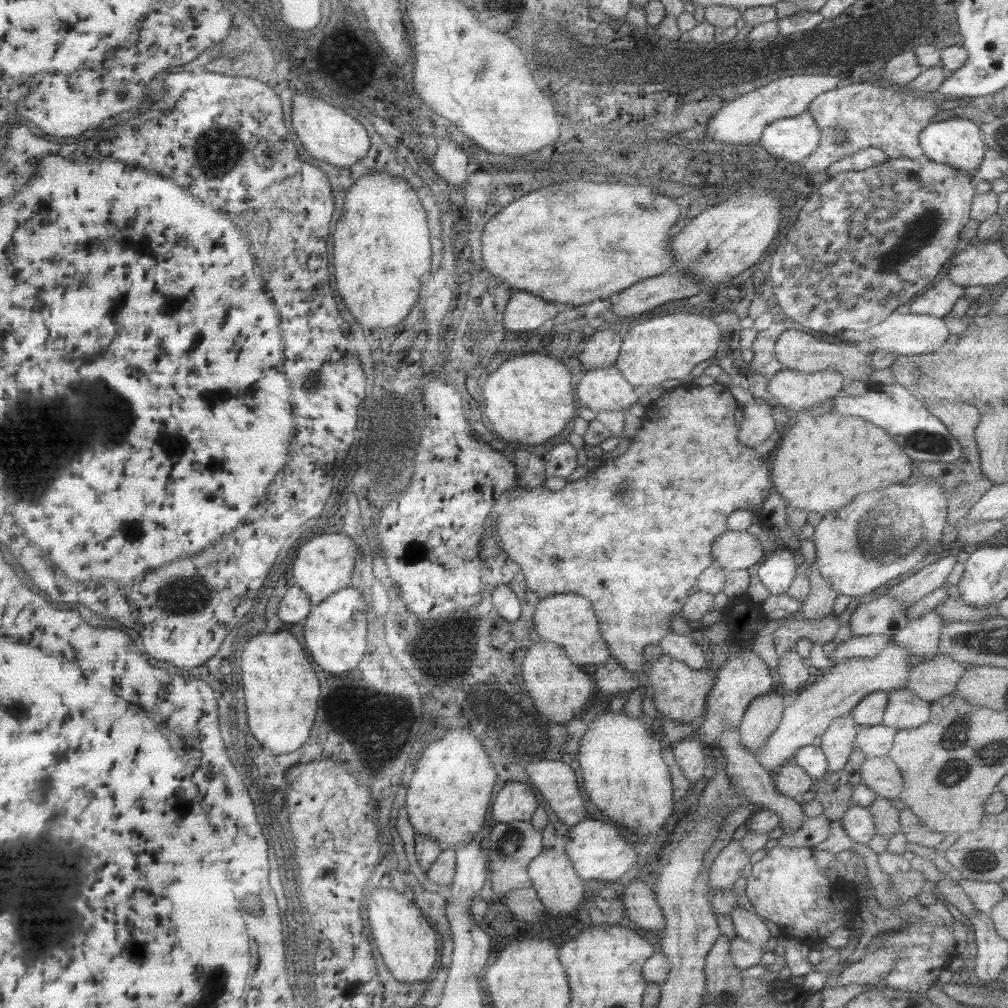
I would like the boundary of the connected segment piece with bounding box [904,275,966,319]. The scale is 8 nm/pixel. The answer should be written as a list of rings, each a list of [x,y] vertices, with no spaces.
[[[944,275],[933,287],[915,297],[914,301],[910,301],[904,309],[911,314],[943,319],[950,312],[955,300],[959,300],[965,291],[965,287],[955,286]]]

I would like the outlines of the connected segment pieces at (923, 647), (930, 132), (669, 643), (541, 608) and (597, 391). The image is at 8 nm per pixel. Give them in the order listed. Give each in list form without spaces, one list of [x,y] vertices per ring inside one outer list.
[[[934,611],[909,620],[891,636],[891,640],[904,648],[911,656],[921,656],[923,661],[931,661],[938,654],[938,636],[944,620]]]
[[[959,117],[930,122],[925,128],[921,129],[918,136],[918,145],[922,154],[927,156],[930,161],[958,168],[961,172],[970,175],[975,174],[974,170],[979,166],[987,147],[984,144],[978,125],[978,123],[969,119],[963,120]]]
[[[667,633],[660,638],[658,647],[662,654],[671,656],[674,661],[683,662],[690,668],[705,668],[707,654],[703,645],[697,644],[695,640],[688,636],[681,636],[675,633]]]
[[[559,594],[559,596],[546,596],[540,598],[533,608],[533,630],[543,642],[557,644],[567,650],[571,664],[600,665],[605,663],[610,654],[606,642],[601,638],[598,622],[589,602],[581,596]]]
[[[615,366],[595,368],[583,374],[575,390],[579,404],[592,410],[625,411],[638,402],[634,388],[621,377]]]

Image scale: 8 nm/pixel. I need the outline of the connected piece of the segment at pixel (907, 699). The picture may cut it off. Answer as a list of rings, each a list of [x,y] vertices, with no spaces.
[[[903,688],[889,691],[880,724],[894,728],[917,728],[929,716],[930,703],[919,700]]]

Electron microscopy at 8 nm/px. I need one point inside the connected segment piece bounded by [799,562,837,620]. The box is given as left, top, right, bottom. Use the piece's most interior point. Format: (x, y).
(818, 603)

